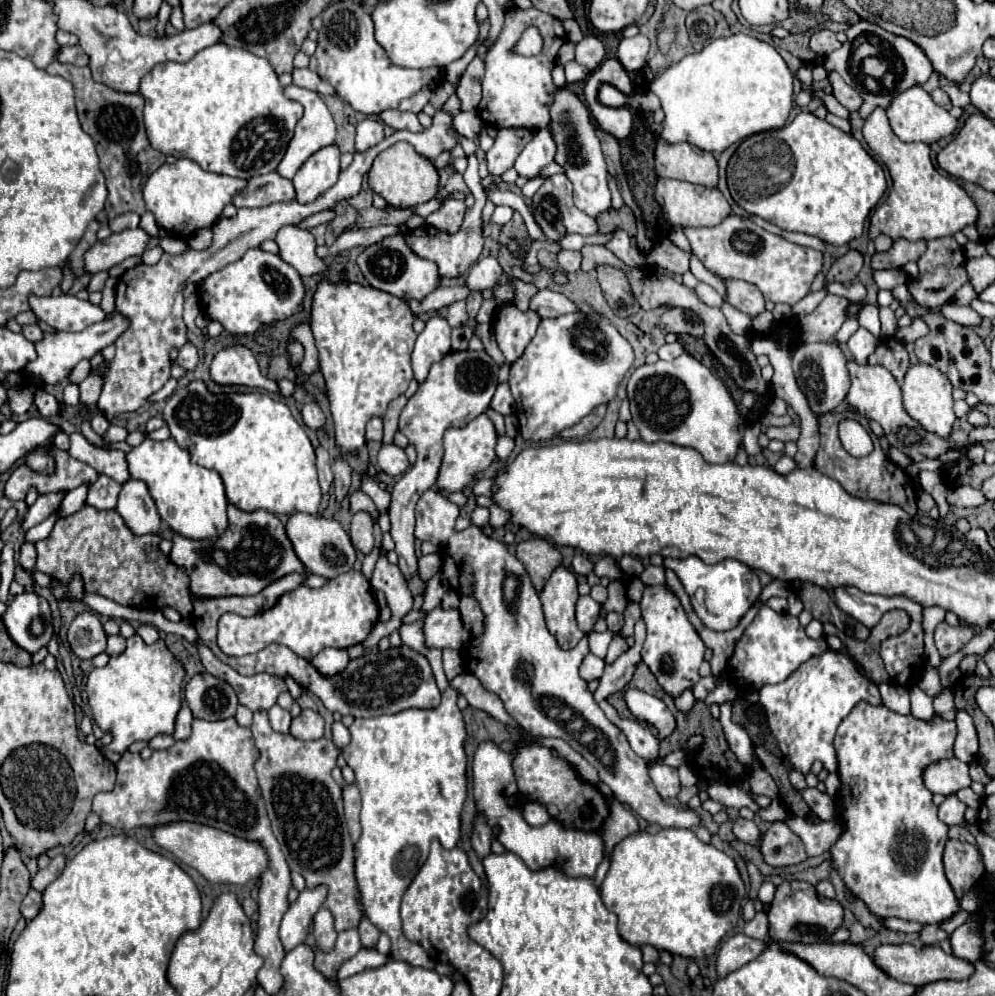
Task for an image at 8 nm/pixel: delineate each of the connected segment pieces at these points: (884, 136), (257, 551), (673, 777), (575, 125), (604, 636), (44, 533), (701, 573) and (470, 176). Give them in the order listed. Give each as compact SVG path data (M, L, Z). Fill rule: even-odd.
M883 107L865 119L863 137L873 153L887 165L893 179L893 189L889 191L885 203L871 215L869 237L875 239L879 233L895 239L907 241L931 241L945 235L955 235L967 225L975 225L979 213L975 211L973 199L963 191L959 183L941 175L931 163L931 147L927 143L903 143L891 129Z
M229 505L229 527L217 541L193 541L173 533L163 527L161 537L173 539L173 549L169 553L171 561L185 567L191 579L191 595L195 599L215 599L231 595L257 595L263 587L279 581L289 573L307 573L291 541L287 539L285 525L267 511L241 511Z
M653 763L649 767L649 777L655 783L655 789L659 791L659 795L663 799L675 799L681 785L679 785L679 777L677 777L677 769L667 767L665 763Z
M559 89L551 105L551 131L557 141L555 161L563 165L565 175L573 183L573 201L583 213L597 217L599 213L611 207L611 191L607 187L607 167L595 135L595 125L589 115L589 109L567 89Z
M591 631L589 635L587 635L587 639L589 639L589 651L593 653L593 655L597 655L597 657L605 657L605 653L607 653L607 647L609 647L609 643L611 643L611 639L613 639L613 633L611 631L605 631L605 633L595 633L595 631Z
M59 511L51 513L43 523L31 527L31 529L25 533L25 541L27 541L27 543L37 543L37 541L41 541L41 539L47 539L57 519L59 519Z
M691 555L687 559L665 559L663 565L677 573L679 581L683 583L683 587L691 599L695 613L705 623L705 627L709 627L713 631L729 631L729 629L737 627L741 617L761 595L761 583L759 583L759 577L755 575L755 571L749 569L745 563L739 563L737 559L725 559L721 563L707 565L699 557ZM697 587L705 589L705 605L699 605L697 599L693 597Z
M475 155L469 157L469 167L467 167L463 179L465 179L467 187L471 189L471 193L473 193L473 197L475 197L475 205L473 205L473 207L481 207L481 209L483 209L487 197L485 197L485 191L483 191L483 185L481 185L479 163L477 163L477 157L475 157Z

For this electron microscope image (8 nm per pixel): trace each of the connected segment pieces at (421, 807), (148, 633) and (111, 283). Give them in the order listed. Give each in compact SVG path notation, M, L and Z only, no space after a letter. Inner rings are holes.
M449 685L443 691L441 705L435 709L405 709L393 715L379 715L373 719L355 719L349 727L351 743L343 747L343 757L347 765L355 771L355 783L361 791L363 809L361 809L361 839L355 845L355 877L361 891L361 903L365 915L371 923L389 935L391 939L391 957L403 959L415 967L433 969L435 961L423 951L421 945L415 945L403 937L399 903L425 863L429 855L429 845L433 839L439 839L445 849L453 849L461 835L461 809L467 799L467 755L465 755L465 723L457 707L457 691Z
M141 625L139 629L137 629L137 635L147 643L147 645L151 645L151 643L157 643L159 641L159 631L157 631L157 627L153 627L153 625Z
M107 277L105 287L103 287L101 307L103 307L103 311L107 313L107 317L111 317L111 311L113 311L113 307L115 307L115 283L117 283L115 277Z

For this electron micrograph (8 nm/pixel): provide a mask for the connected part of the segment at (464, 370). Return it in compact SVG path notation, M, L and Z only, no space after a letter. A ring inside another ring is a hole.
M451 351L429 371L425 383L419 385L417 393L407 401L401 411L399 431L409 439L417 449L417 461L399 477L391 491L389 519L391 519L391 537L395 541L395 551L399 555L399 569L407 579L407 587L413 597L423 595L427 583L419 577L417 555L415 555L415 503L423 491L435 485L441 457L443 457L443 433L449 427L463 427L483 411L487 411L489 401L497 389L497 365L485 351Z

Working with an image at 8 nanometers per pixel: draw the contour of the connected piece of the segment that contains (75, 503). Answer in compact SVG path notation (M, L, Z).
M81 483L79 487L71 489L63 503L61 503L61 517L67 517L67 515L73 515L75 511L79 511L83 505L85 505L85 497L87 497L87 489L89 489L89 483Z

